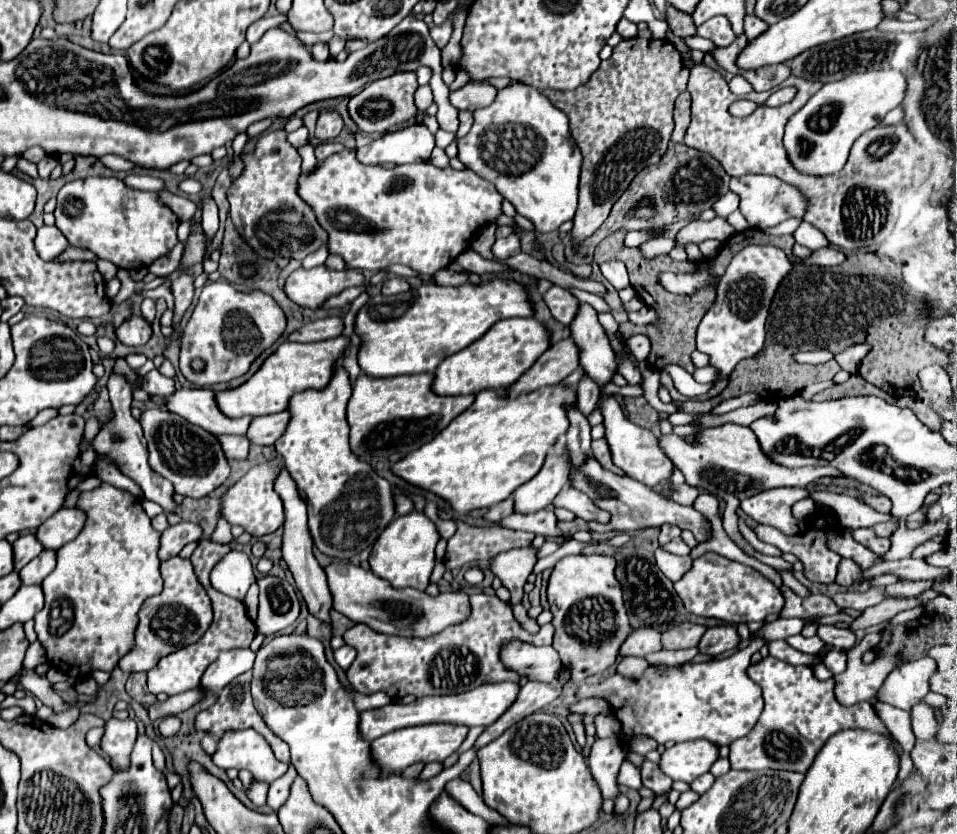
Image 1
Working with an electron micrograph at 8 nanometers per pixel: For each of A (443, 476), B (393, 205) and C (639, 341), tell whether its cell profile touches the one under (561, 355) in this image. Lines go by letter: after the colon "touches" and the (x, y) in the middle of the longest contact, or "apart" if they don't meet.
A: touches (530, 391)
B: apart
C: apart

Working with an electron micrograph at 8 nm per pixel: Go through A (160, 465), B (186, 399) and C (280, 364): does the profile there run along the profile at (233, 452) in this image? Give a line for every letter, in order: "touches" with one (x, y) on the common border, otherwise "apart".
A: touches (221, 447)
B: touches (230, 434)
C: apart

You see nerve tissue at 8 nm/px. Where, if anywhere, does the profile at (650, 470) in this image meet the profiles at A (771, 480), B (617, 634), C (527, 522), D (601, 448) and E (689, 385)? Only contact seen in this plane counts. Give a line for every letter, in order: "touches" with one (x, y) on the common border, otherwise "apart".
A: touches (665, 453)
B: apart
C: apart
D: touches (611, 457)
E: apart

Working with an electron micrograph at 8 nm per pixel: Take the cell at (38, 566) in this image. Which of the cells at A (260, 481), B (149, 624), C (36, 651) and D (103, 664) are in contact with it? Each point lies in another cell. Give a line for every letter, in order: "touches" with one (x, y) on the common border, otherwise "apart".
A: apart
B: apart
C: apart
D: touches (52, 569)

